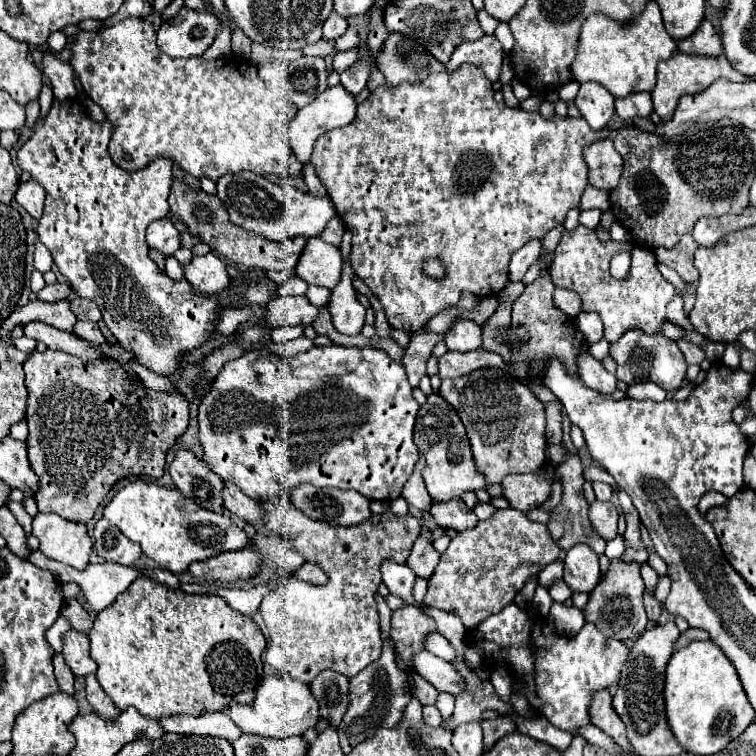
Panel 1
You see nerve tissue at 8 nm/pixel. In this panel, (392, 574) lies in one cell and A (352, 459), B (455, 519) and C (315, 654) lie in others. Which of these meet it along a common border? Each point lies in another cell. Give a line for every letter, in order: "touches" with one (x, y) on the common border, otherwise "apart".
A: apart
B: apart
C: touches (385, 561)

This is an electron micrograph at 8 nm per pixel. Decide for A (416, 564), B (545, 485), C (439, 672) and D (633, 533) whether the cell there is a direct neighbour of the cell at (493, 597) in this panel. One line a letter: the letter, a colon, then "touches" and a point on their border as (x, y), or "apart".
A: touches (436, 566)
B: touches (518, 509)
C: apart
D: apart

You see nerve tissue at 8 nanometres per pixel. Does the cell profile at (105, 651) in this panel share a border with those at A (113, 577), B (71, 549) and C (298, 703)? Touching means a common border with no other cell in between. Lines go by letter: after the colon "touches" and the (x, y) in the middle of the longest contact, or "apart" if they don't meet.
A: touches (121, 593)
B: apart
C: touches (245, 703)

